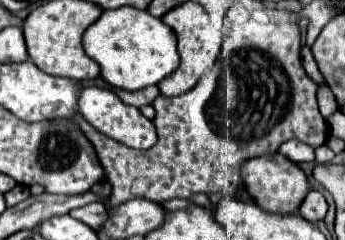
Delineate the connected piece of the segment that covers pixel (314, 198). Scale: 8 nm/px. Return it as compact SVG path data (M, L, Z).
M311 189L311 191L307 193L307 197L305 197L301 209L299 209L299 215L305 217L307 221L315 223L315 221L323 221L323 219L325 219L327 209L329 209L329 205L327 205L323 193Z

